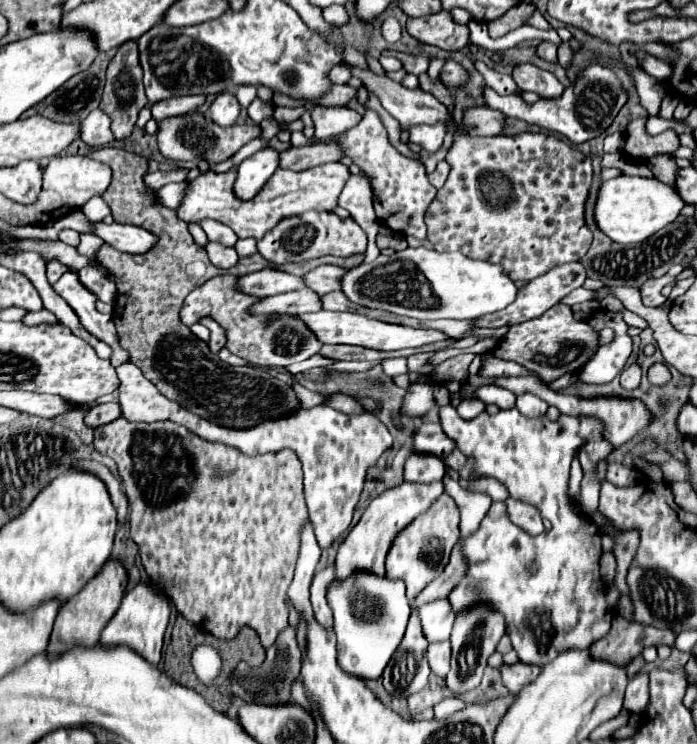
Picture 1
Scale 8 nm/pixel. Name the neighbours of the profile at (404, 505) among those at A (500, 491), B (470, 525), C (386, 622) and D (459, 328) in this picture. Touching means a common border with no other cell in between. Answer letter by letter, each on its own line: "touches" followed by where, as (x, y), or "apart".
A: apart
B: touches (443, 486)
C: touches (358, 572)
D: apart

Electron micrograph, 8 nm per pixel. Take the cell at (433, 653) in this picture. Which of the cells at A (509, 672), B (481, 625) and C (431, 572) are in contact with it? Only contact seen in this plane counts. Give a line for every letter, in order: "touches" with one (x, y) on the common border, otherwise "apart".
A: apart
B: touches (450, 657)
C: apart

